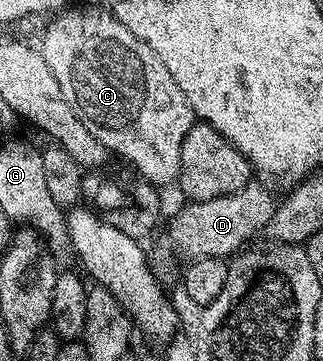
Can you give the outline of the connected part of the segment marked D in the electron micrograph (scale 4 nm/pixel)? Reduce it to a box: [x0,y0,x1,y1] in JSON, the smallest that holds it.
[170,183,276,263]

